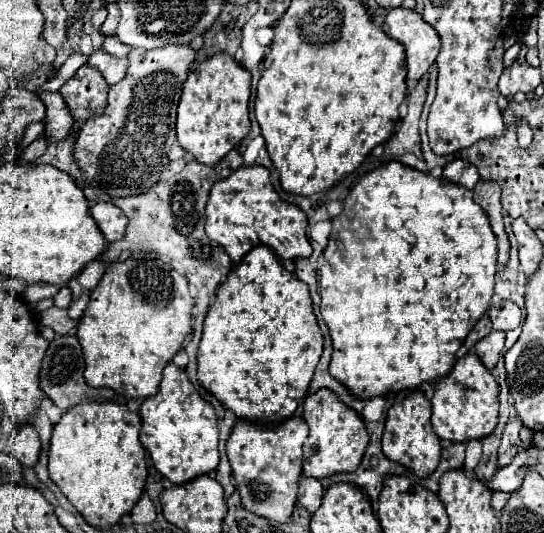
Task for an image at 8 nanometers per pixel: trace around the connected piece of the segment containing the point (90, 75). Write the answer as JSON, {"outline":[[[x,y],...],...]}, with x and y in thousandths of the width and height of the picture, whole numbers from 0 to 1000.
{"outline":[[[154,120],[136,135],[132,146],[125,146],[110,169],[107,169],[136,221],[132,244],[136,255],[143,255],[147,236],[169,218],[188,214],[199,184],[199,158],[191,143],[165,120]]]}

